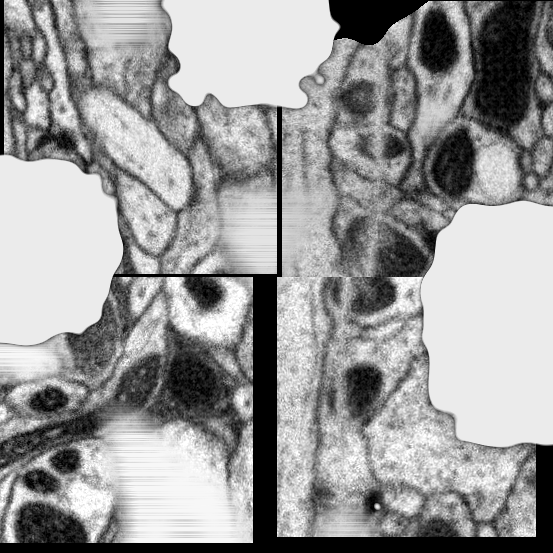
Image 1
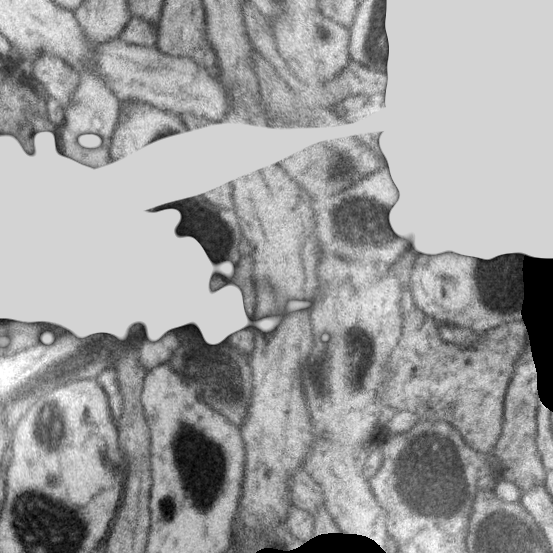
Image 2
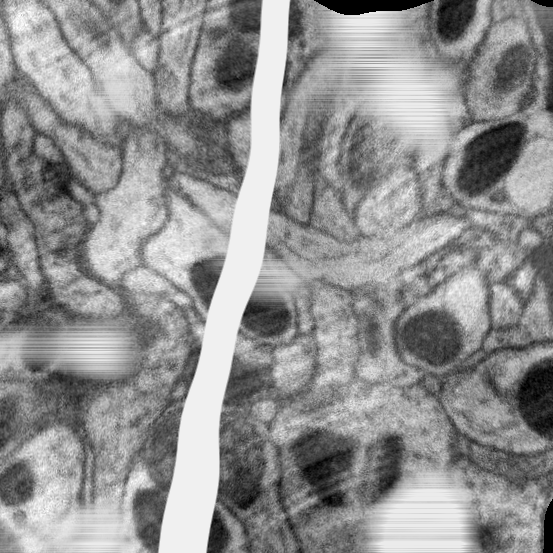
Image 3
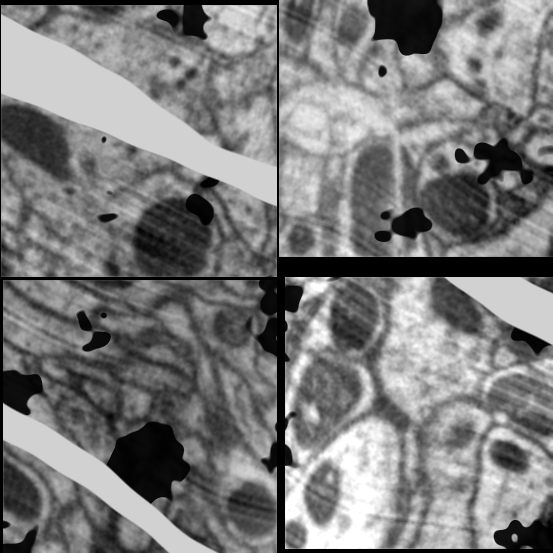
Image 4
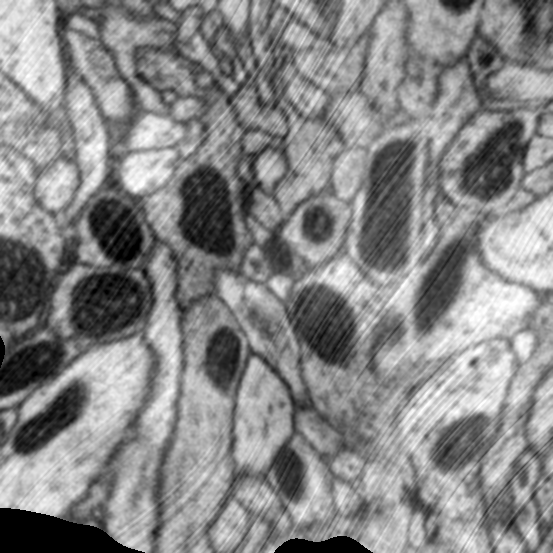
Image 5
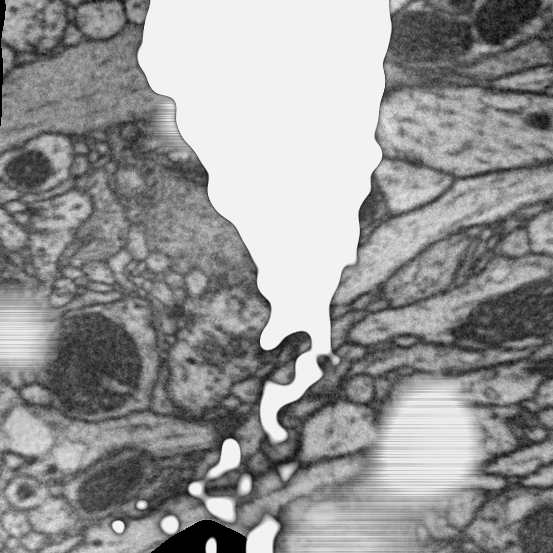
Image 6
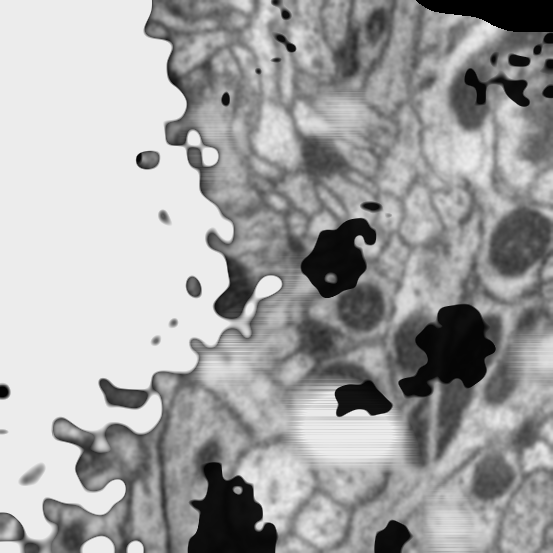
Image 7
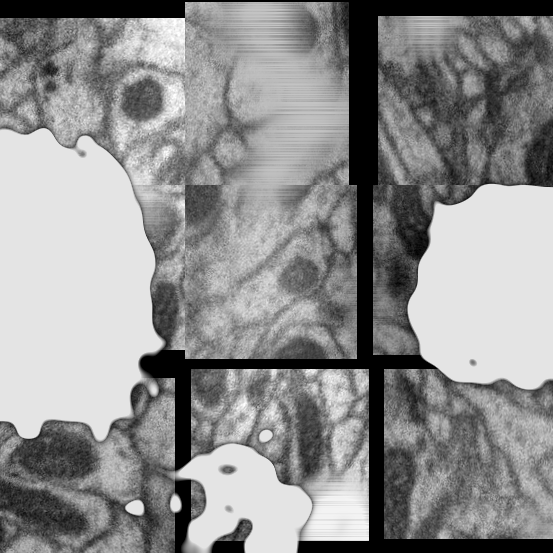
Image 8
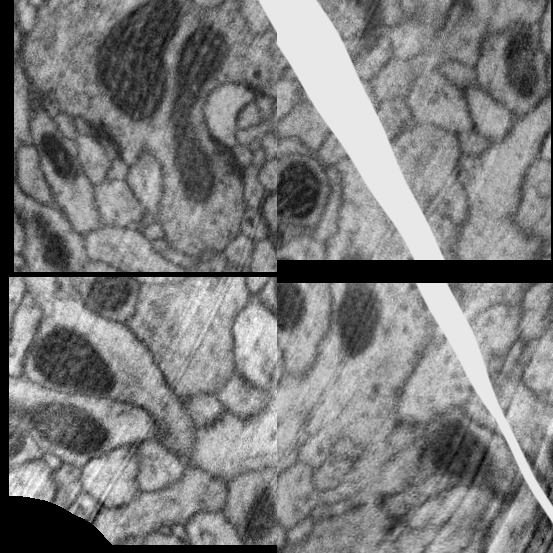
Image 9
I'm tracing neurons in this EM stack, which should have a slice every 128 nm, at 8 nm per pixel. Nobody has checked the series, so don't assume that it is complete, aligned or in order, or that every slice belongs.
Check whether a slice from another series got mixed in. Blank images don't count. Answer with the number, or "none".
6

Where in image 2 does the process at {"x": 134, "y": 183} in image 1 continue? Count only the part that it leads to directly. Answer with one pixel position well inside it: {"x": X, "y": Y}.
{"x": 60, "y": 81}

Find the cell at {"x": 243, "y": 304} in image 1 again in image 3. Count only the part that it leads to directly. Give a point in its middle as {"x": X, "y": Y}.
{"x": 196, "y": 256}

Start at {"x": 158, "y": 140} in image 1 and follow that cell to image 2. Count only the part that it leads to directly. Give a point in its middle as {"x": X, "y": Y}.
{"x": 34, "y": 25}

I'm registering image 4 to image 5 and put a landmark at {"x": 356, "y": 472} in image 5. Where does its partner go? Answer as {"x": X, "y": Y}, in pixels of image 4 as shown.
{"x": 50, "y": 252}

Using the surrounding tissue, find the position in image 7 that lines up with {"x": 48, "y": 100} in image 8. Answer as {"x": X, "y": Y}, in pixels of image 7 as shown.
{"x": 420, "y": 84}

